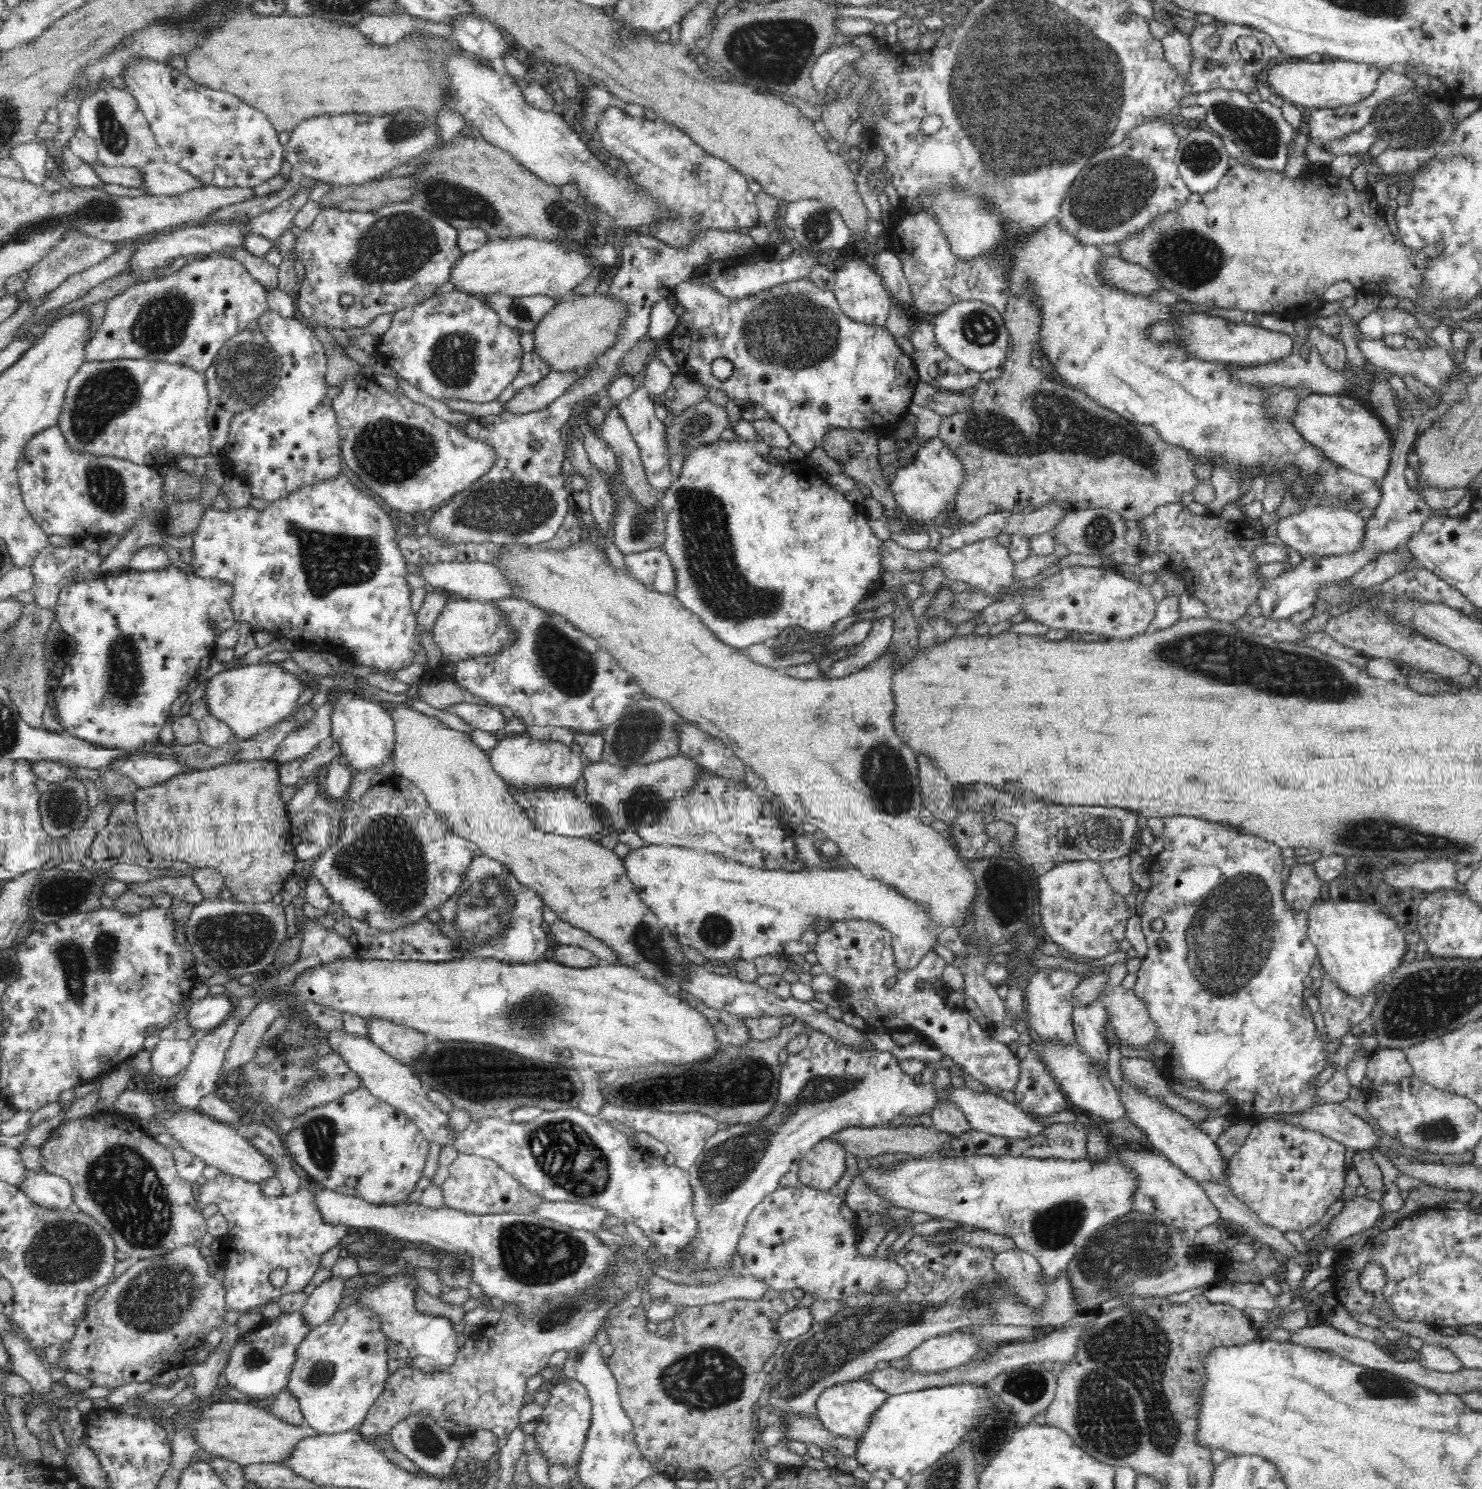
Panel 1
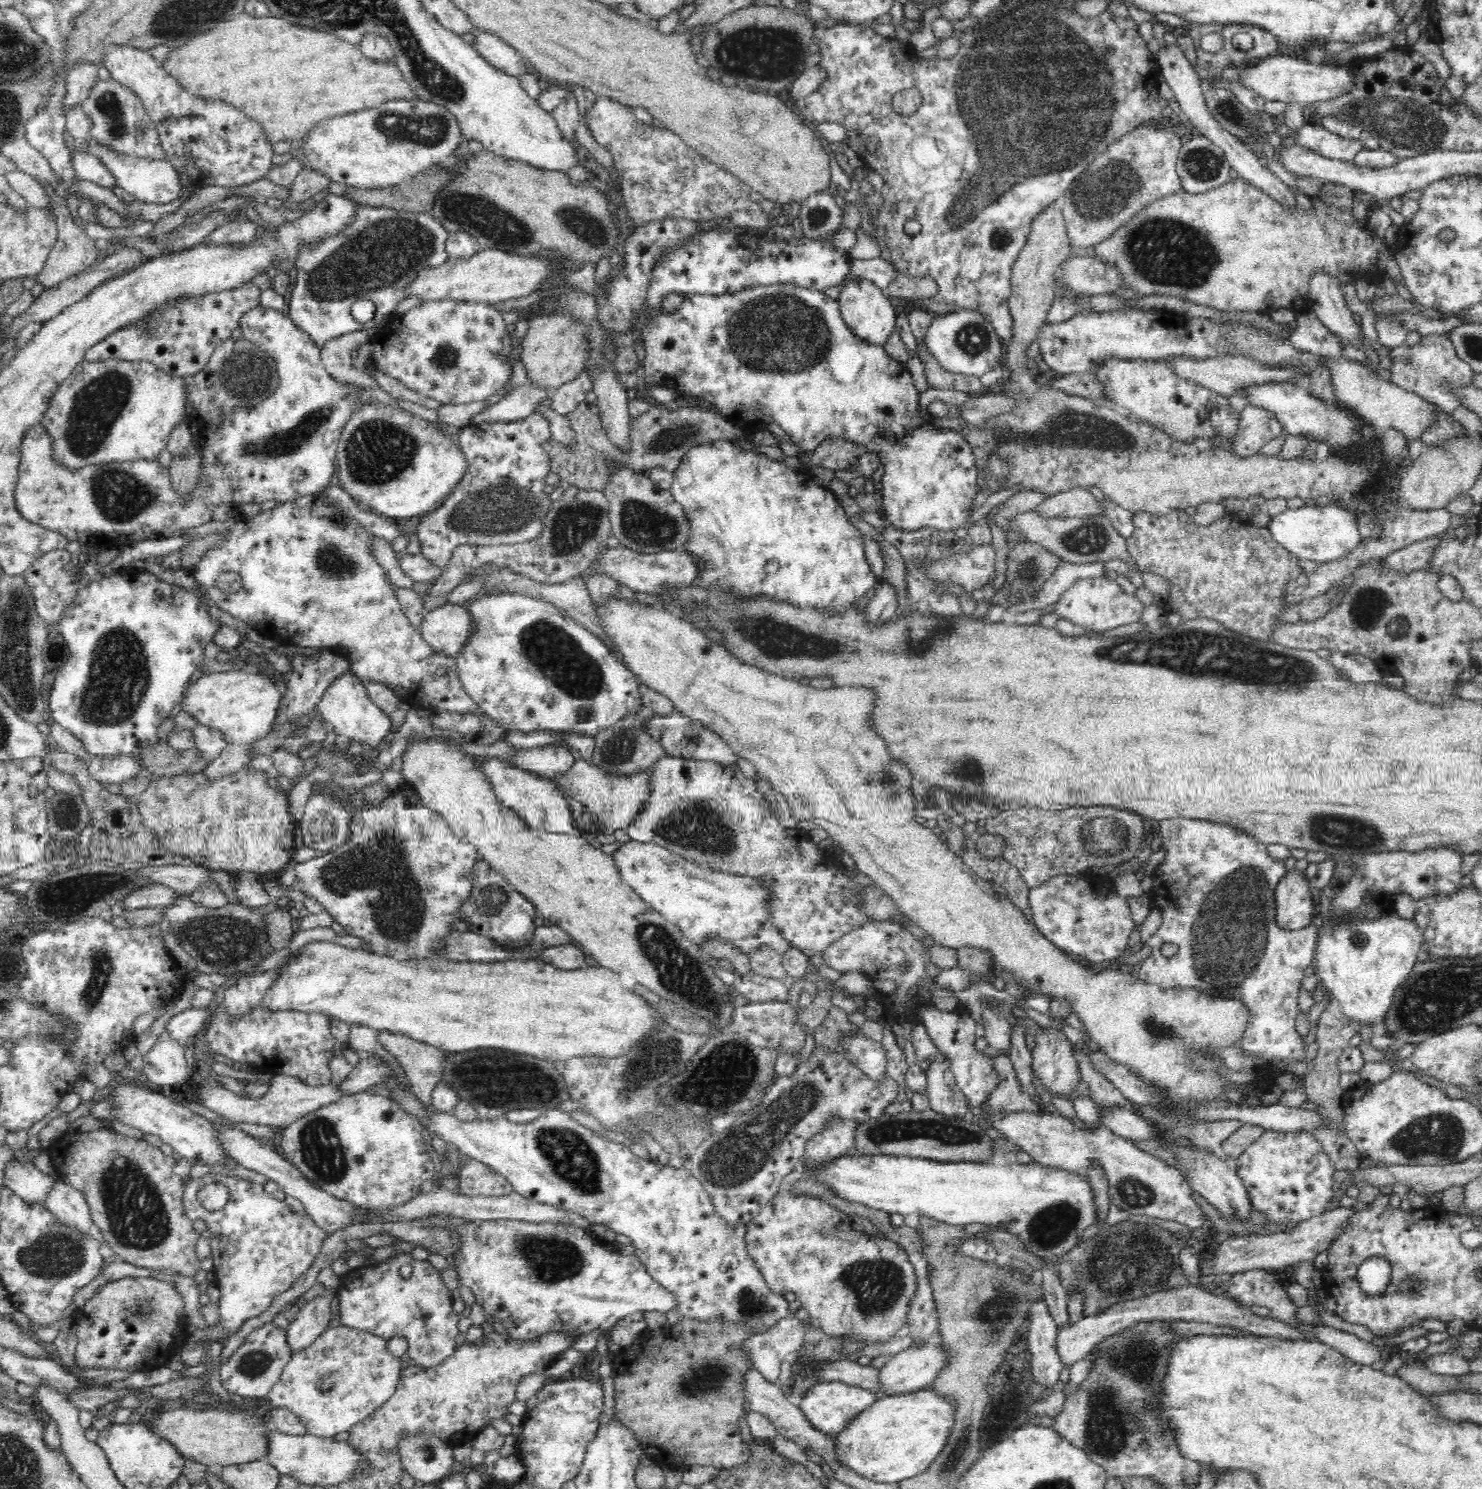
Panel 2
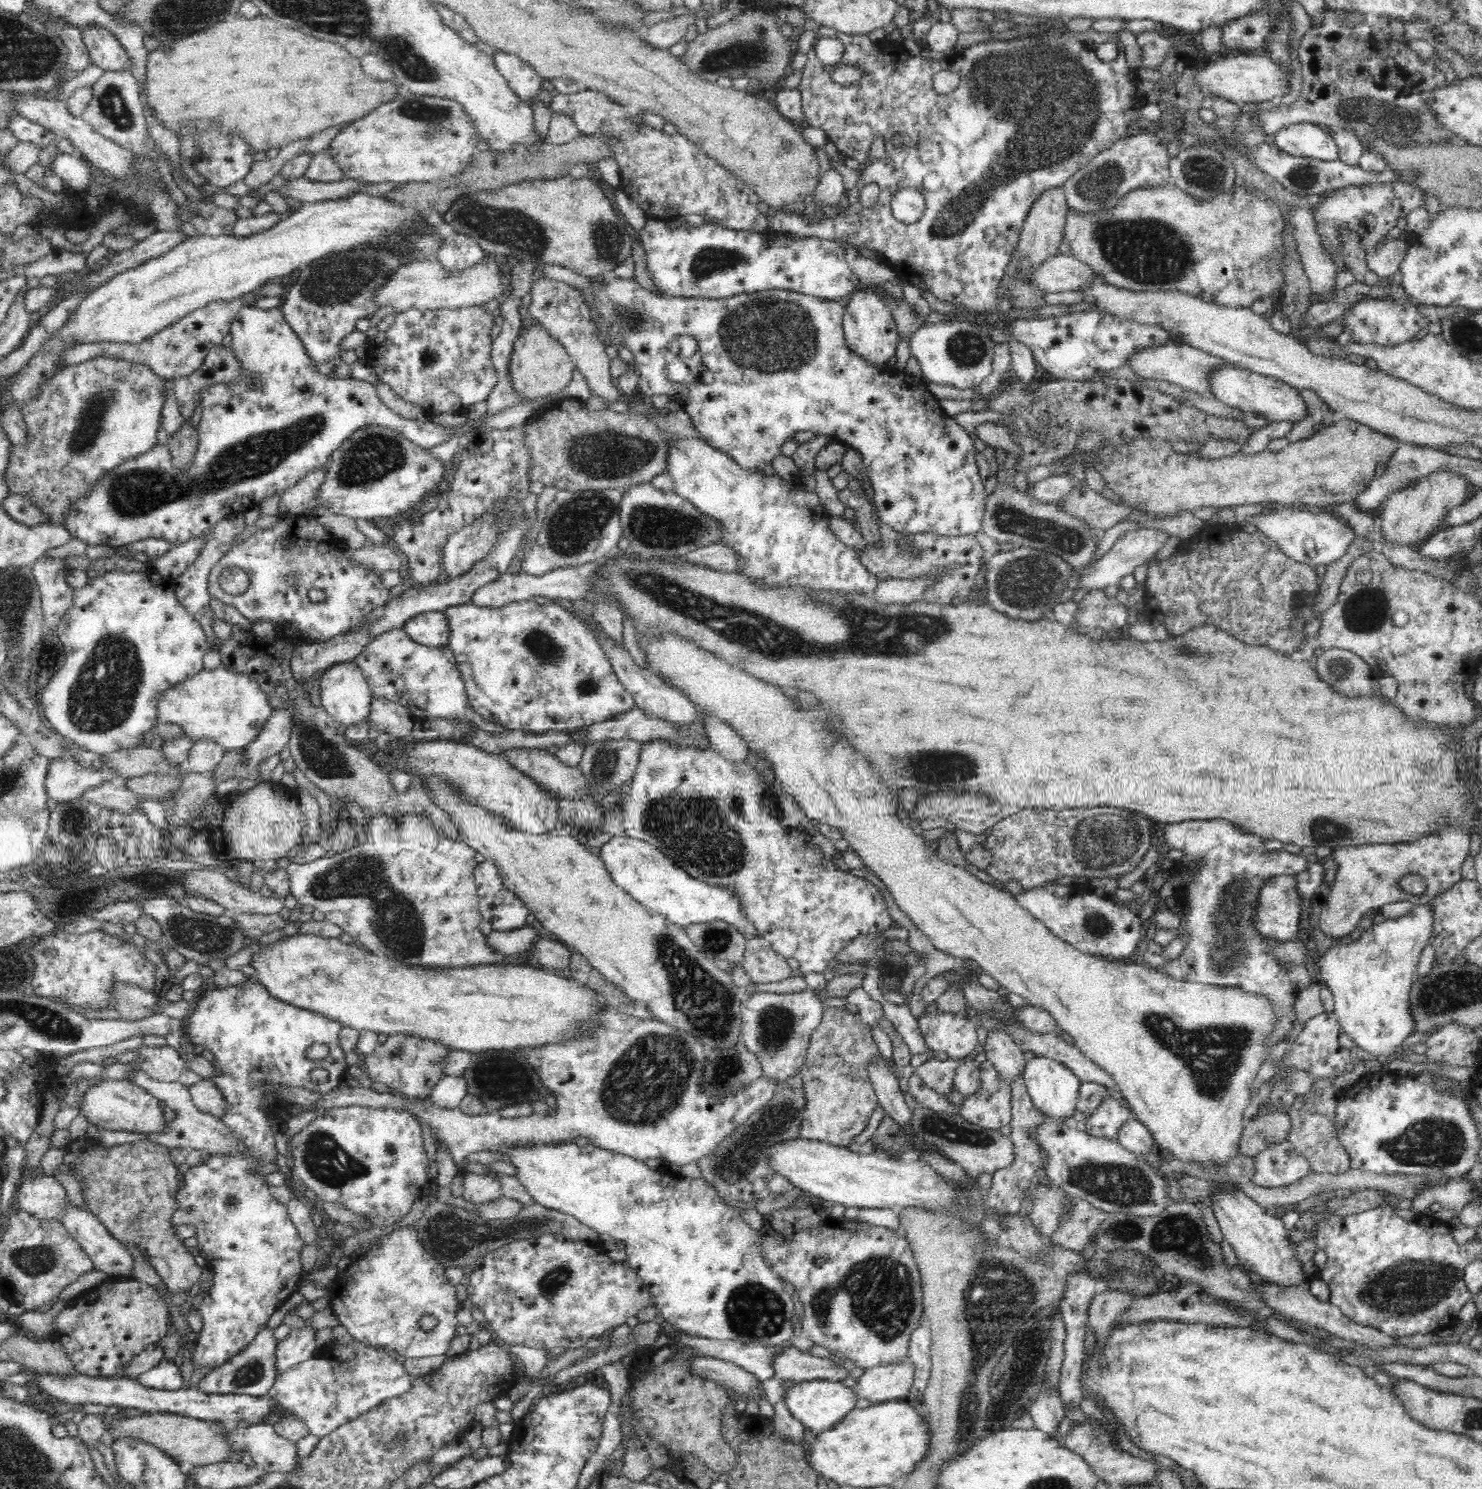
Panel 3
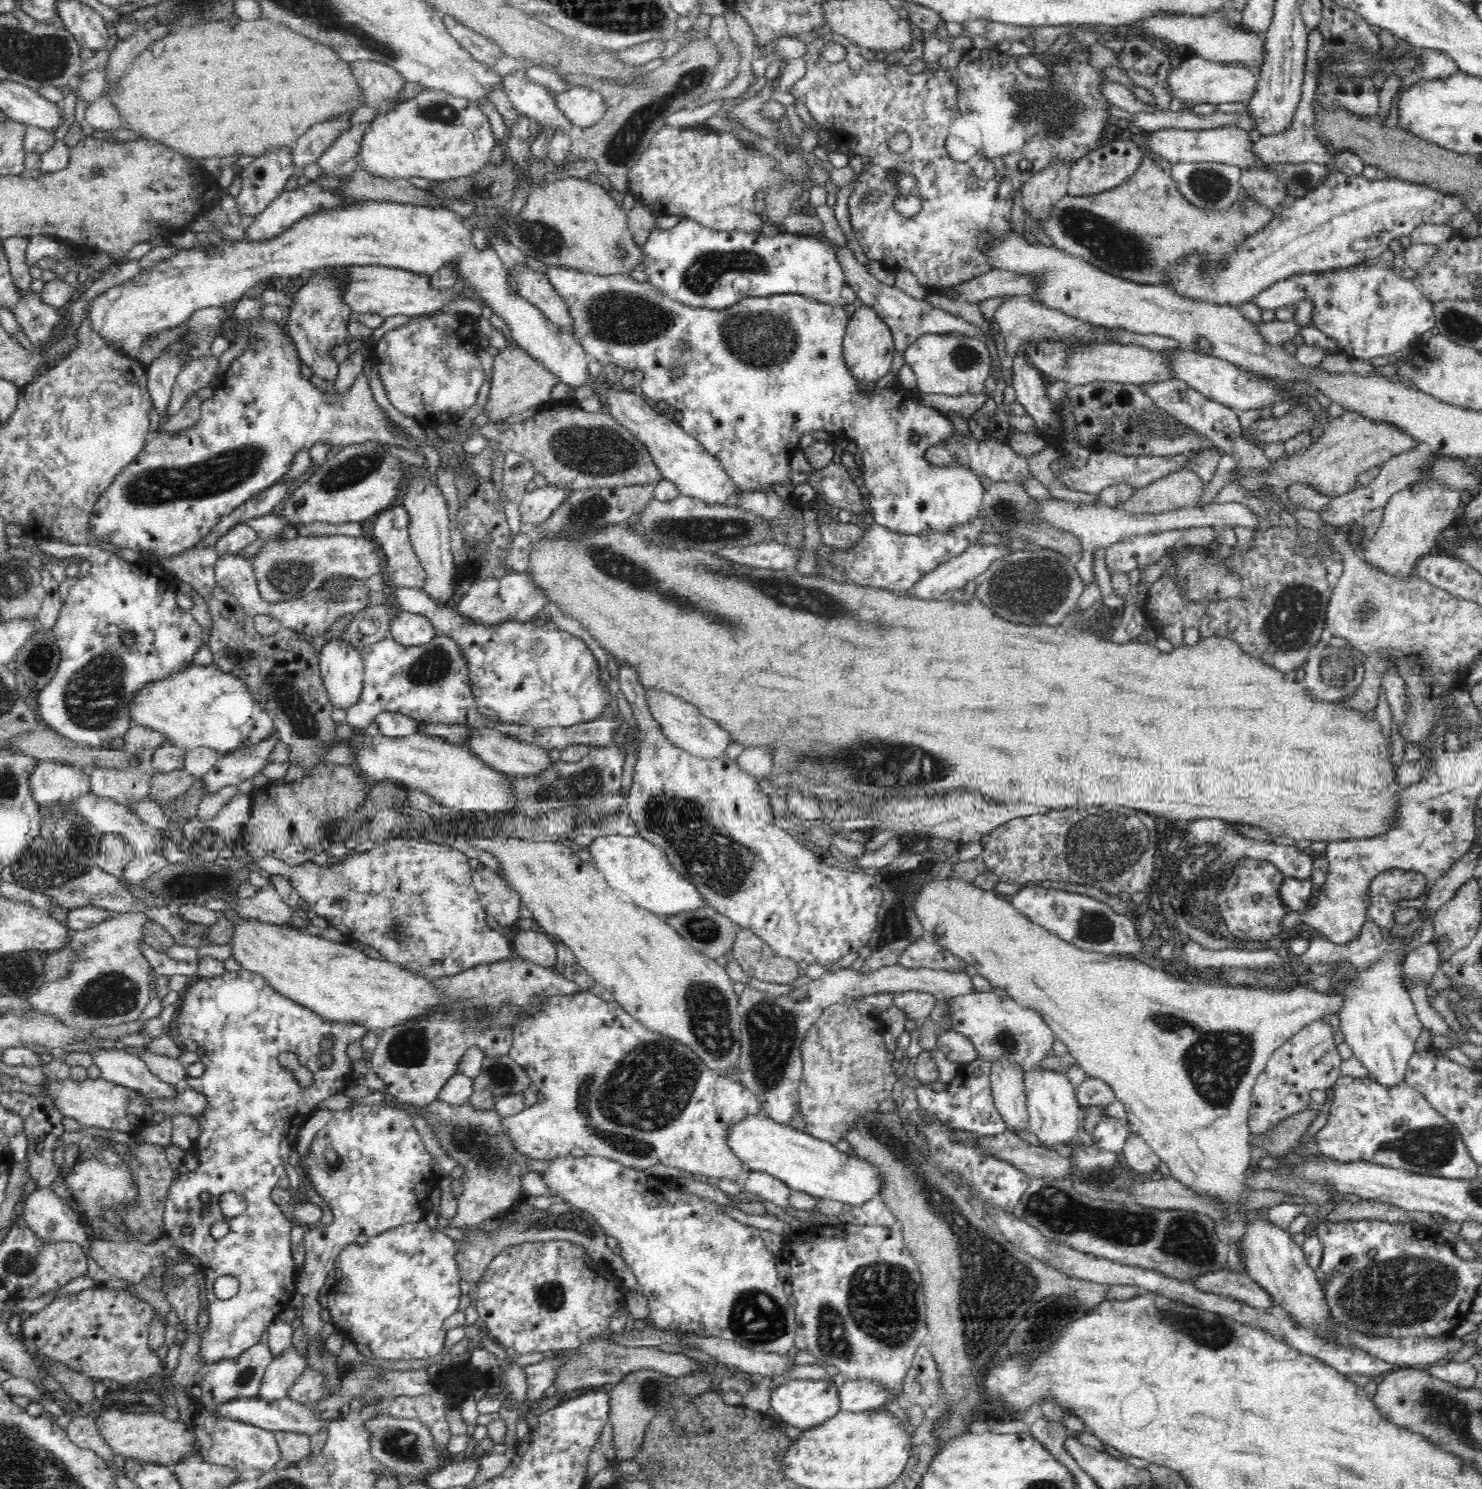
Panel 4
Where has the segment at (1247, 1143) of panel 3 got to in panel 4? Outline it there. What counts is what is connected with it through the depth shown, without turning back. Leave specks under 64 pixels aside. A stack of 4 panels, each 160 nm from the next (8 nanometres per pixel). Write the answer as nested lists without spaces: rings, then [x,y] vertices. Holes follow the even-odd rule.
[[[1318,1108],[1302,1110],[1286,1120],[1278,1121],[1274,1128],[1260,1136],[1251,1134],[1250,1143],[1254,1148],[1262,1148],[1272,1160],[1278,1160],[1290,1148],[1296,1146],[1318,1114]]]

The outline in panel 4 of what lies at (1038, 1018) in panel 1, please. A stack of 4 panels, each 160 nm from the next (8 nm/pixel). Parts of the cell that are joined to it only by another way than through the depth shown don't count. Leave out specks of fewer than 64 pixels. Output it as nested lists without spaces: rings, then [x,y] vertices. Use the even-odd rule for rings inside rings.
[[[1040,1066],[1029,1070],[1025,1074],[1025,1093],[1029,1126],[1043,1147],[1059,1150],[1057,1146],[1060,1145],[1063,1149],[1064,1143],[1070,1144],[1077,1138],[1077,1131],[1081,1127],[1080,1120],[1085,1113],[1079,1106],[1075,1086],[1067,1074]]]

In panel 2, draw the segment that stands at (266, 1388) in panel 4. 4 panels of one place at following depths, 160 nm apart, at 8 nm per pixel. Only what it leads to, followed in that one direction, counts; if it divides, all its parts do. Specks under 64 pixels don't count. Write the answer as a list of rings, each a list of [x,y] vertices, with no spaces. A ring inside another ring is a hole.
[[[318,1295],[301,1308],[287,1329],[288,1343],[292,1352],[302,1350],[324,1332],[332,1322],[332,1298]]]

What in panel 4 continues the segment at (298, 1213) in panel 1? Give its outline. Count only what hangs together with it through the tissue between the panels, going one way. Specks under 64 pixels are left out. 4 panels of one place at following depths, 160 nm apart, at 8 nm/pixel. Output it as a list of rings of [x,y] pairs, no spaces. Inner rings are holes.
[[[244,968],[232,972],[224,972],[224,974],[214,978],[200,977],[195,984],[192,984],[188,988],[184,999],[182,1002],[180,1002],[178,1007],[180,1010],[177,1020],[178,1034],[180,1034],[182,1037],[193,1040],[198,1044],[198,1046],[202,1046],[202,1048],[205,1049],[205,1054],[201,1058],[201,1061],[205,1066],[203,1075],[198,1078],[186,1075],[185,1079],[190,1085],[191,1089],[204,1093],[209,1103],[208,1108],[206,1108],[204,1113],[200,1115],[200,1121],[202,1127],[204,1128],[204,1133],[200,1136],[198,1143],[192,1148],[192,1151],[196,1150],[196,1155],[198,1155],[198,1158],[200,1158],[200,1167],[197,1170],[189,1171],[186,1175],[180,1175],[179,1179],[172,1184],[170,1187],[170,1192],[168,1192],[168,1200],[166,1202],[163,1219],[165,1222],[165,1230],[168,1232],[170,1237],[175,1239],[176,1247],[183,1249],[186,1254],[199,1258],[201,1262],[199,1268],[206,1276],[205,1284],[206,1296],[209,1304],[207,1310],[209,1312],[209,1324],[206,1331],[199,1334],[199,1361],[201,1362],[202,1366],[210,1366],[212,1364],[216,1364],[216,1362],[223,1361],[226,1358],[238,1358],[238,1356],[245,1350],[248,1350],[248,1348],[254,1346],[254,1344],[258,1344],[258,1342],[260,1342],[260,1336],[262,1336],[262,1333],[267,1330],[272,1322],[274,1322],[274,1319],[287,1308],[292,1308],[289,1304],[290,1300],[292,1300],[292,1296],[296,1294],[297,1282],[296,1262],[294,1262],[294,1258],[292,1257],[291,1248],[292,1220],[286,1217],[284,1210],[276,1204],[274,1199],[271,1198],[272,1190],[274,1190],[274,1187],[277,1185],[281,1175],[285,1174],[285,1165],[289,1162],[290,1157],[289,1153],[296,1149],[300,1130],[302,1126],[304,1126],[304,1122],[308,1120],[310,1113],[316,1111],[318,1102],[322,1102],[324,1098],[330,1098],[332,1095],[343,1094],[346,1087],[352,1082],[354,1072],[353,1062],[348,1056],[347,1046],[348,1043],[352,1042],[353,1040],[361,1040],[364,1033],[368,1030],[355,1024],[326,1020],[319,1014],[312,1012],[312,1010],[309,1008],[306,1008],[305,1006],[302,1006],[289,998],[283,997],[277,992],[277,990],[274,990],[274,988],[272,988],[268,982],[266,982],[266,978],[264,978],[261,974],[246,970]],[[328,1036],[331,1038],[331,1042],[333,1042],[329,1046],[329,1051],[327,1052],[327,1054],[329,1054],[329,1058],[331,1058],[331,1061],[329,1062],[329,1065],[322,1065],[322,1063],[320,1063],[320,1060],[322,1060],[321,1043],[322,1040],[324,1040],[324,1038],[328,1038]],[[280,1052],[295,1053],[296,1056],[298,1056],[300,1066],[306,1067],[313,1073],[312,1084],[310,1084],[308,1087],[300,1086],[298,1080],[294,1076],[294,1073],[280,1065],[280,1062],[278,1061]],[[224,1192],[242,1193],[242,1195],[247,1198],[247,1209],[244,1211],[242,1216],[236,1218],[226,1218],[222,1214],[219,1204],[220,1196],[222,1196]],[[202,1194],[207,1194],[207,1196],[209,1196],[209,1201],[207,1203],[200,1199],[202,1198]],[[218,1220],[224,1220],[224,1222],[229,1224],[229,1233],[223,1238],[216,1240],[216,1238],[213,1238],[212,1234],[210,1234],[210,1228],[212,1228],[212,1224],[218,1222]],[[184,1228],[190,1228],[190,1234],[184,1234]],[[220,1276],[236,1276],[236,1278],[239,1280],[238,1292],[235,1296],[232,1296],[232,1298],[222,1300],[222,1298],[218,1298],[218,1296],[214,1294],[214,1288],[212,1288],[212,1285],[214,1280],[220,1278]]]

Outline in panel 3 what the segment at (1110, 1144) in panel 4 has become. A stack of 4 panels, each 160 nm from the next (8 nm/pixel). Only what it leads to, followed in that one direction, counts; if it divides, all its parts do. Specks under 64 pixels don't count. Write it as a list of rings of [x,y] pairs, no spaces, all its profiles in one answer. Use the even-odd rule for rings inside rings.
[[[1106,1095],[1097,1110],[1086,1120],[1086,1133],[1092,1136],[1106,1136],[1117,1140],[1118,1130],[1124,1121],[1134,1115],[1126,1106],[1122,1106],[1121,1097]]]

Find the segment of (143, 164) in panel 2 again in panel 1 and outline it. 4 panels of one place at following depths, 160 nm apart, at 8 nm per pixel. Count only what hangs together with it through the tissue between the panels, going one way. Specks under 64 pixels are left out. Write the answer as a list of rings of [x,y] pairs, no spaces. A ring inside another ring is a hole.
[[[163,158],[154,160],[140,169],[145,174],[144,189],[152,195],[179,195],[190,190],[205,188],[205,183],[177,164]]]

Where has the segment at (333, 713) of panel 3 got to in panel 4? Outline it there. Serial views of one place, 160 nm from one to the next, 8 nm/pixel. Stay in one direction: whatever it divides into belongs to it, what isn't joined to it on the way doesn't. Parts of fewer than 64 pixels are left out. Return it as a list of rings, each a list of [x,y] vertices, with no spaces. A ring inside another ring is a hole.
[[[336,637],[323,646],[318,656],[319,675],[328,692],[330,705],[338,710],[357,706],[365,680],[361,652]]]

